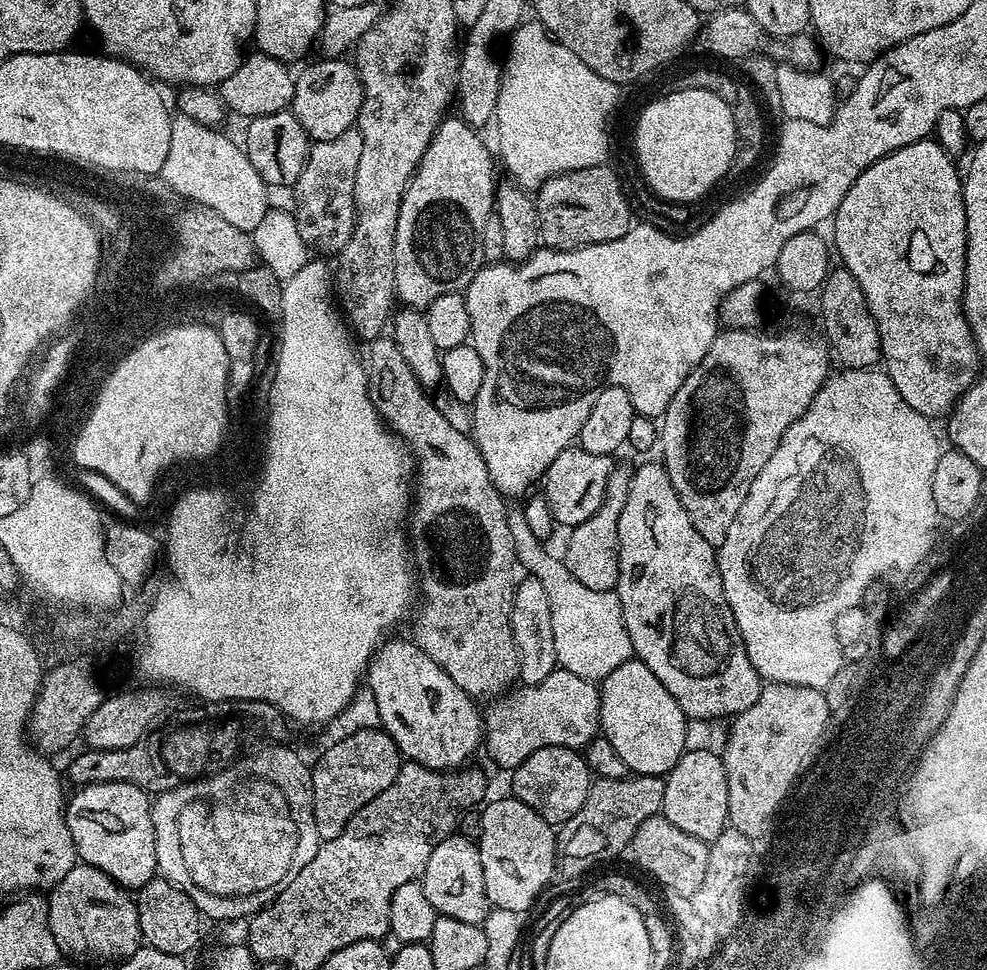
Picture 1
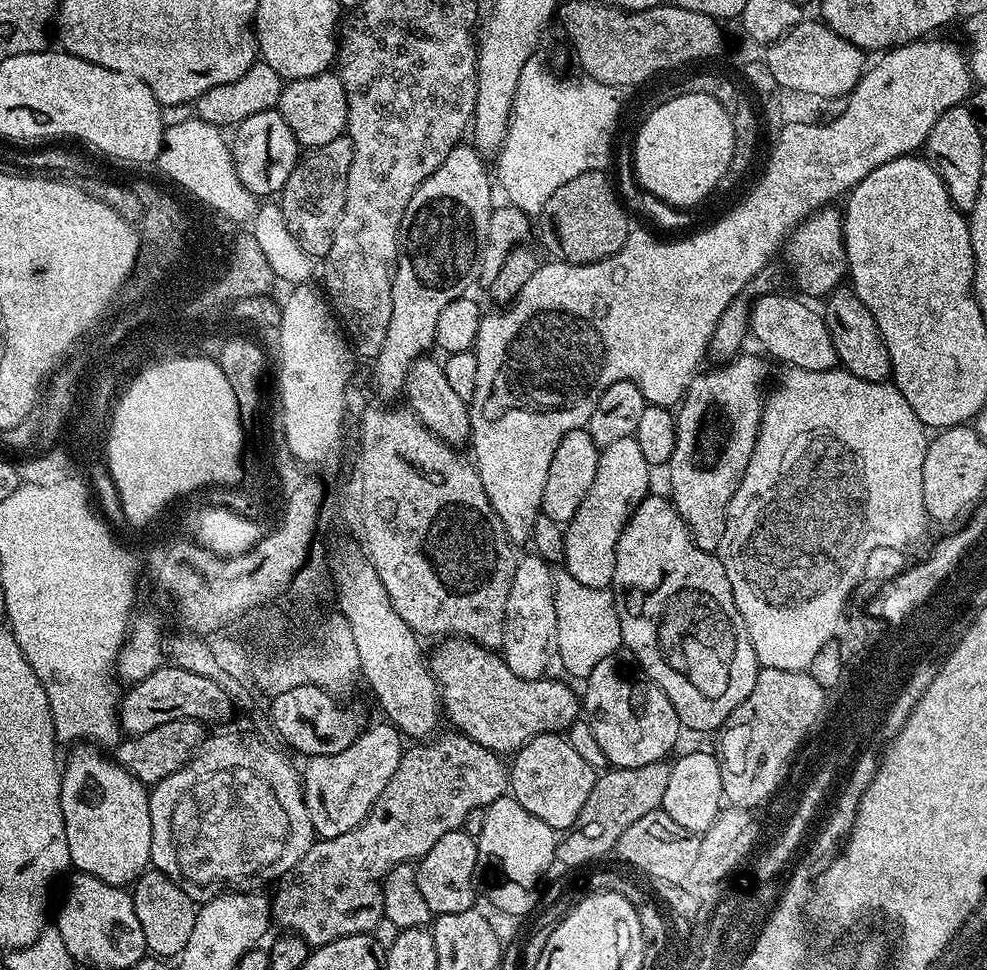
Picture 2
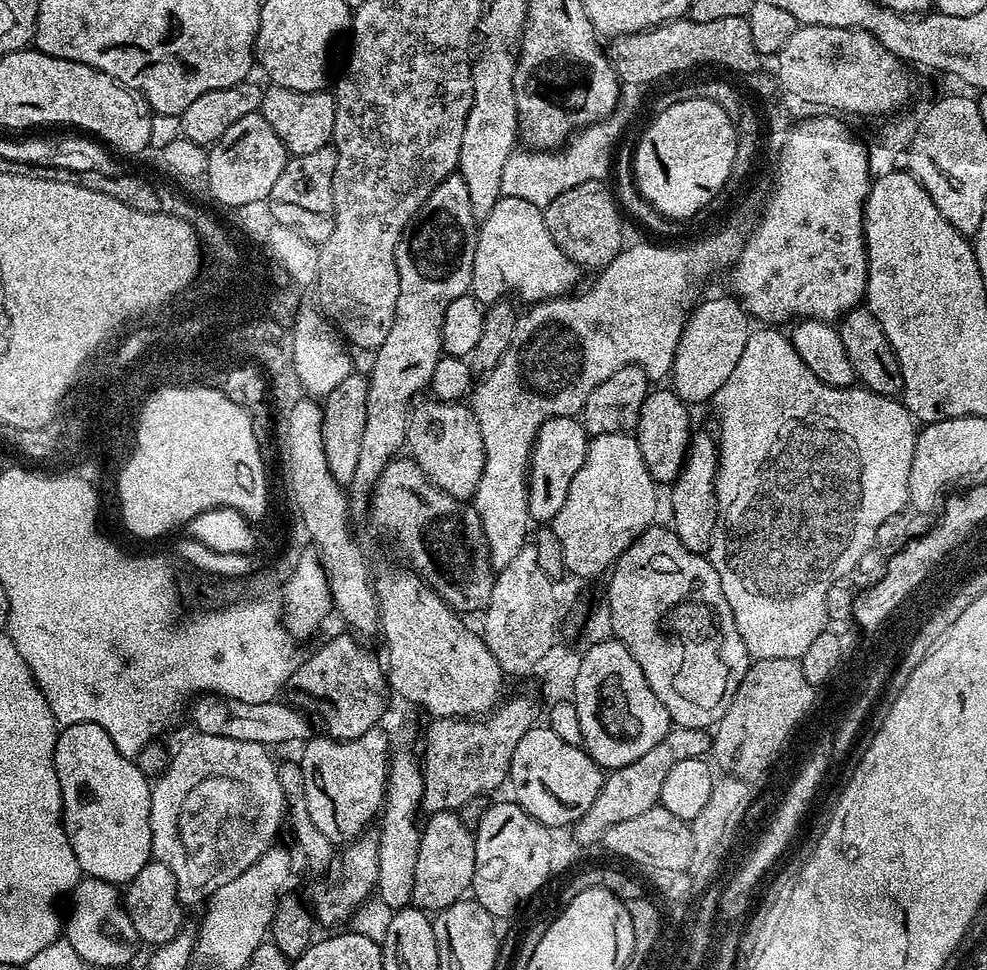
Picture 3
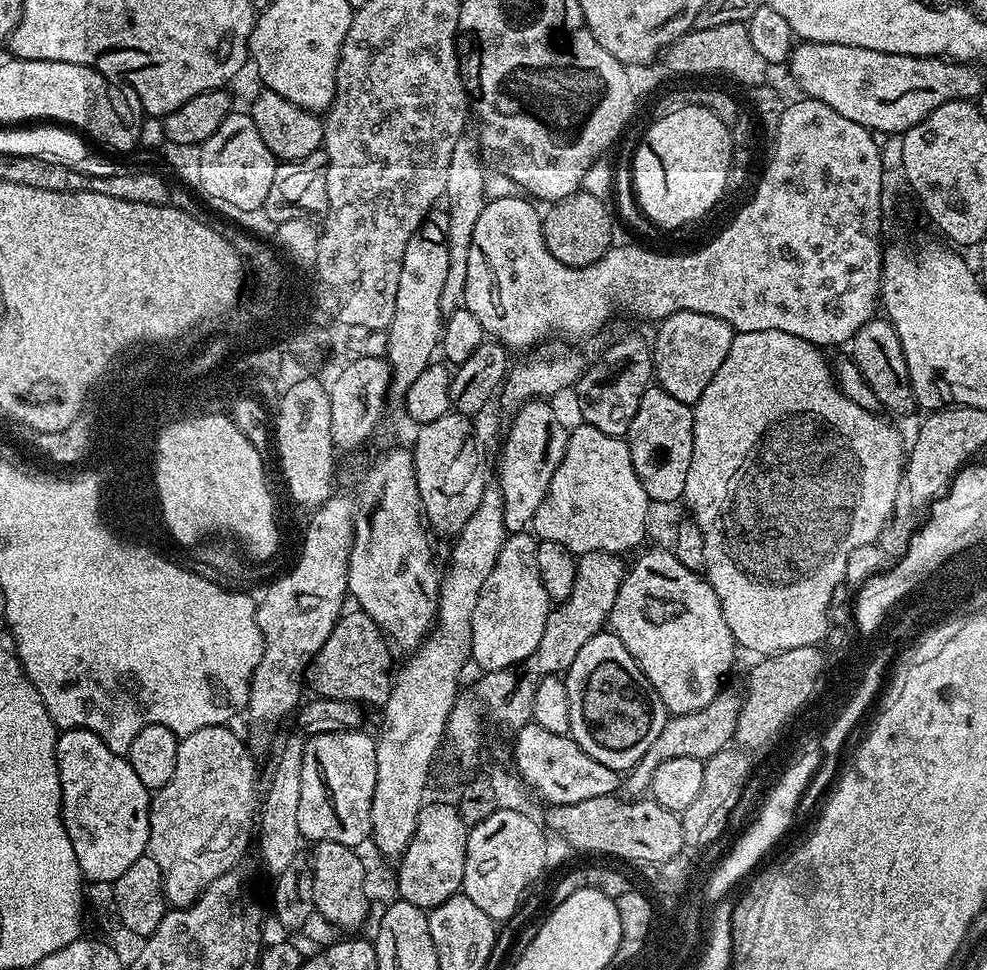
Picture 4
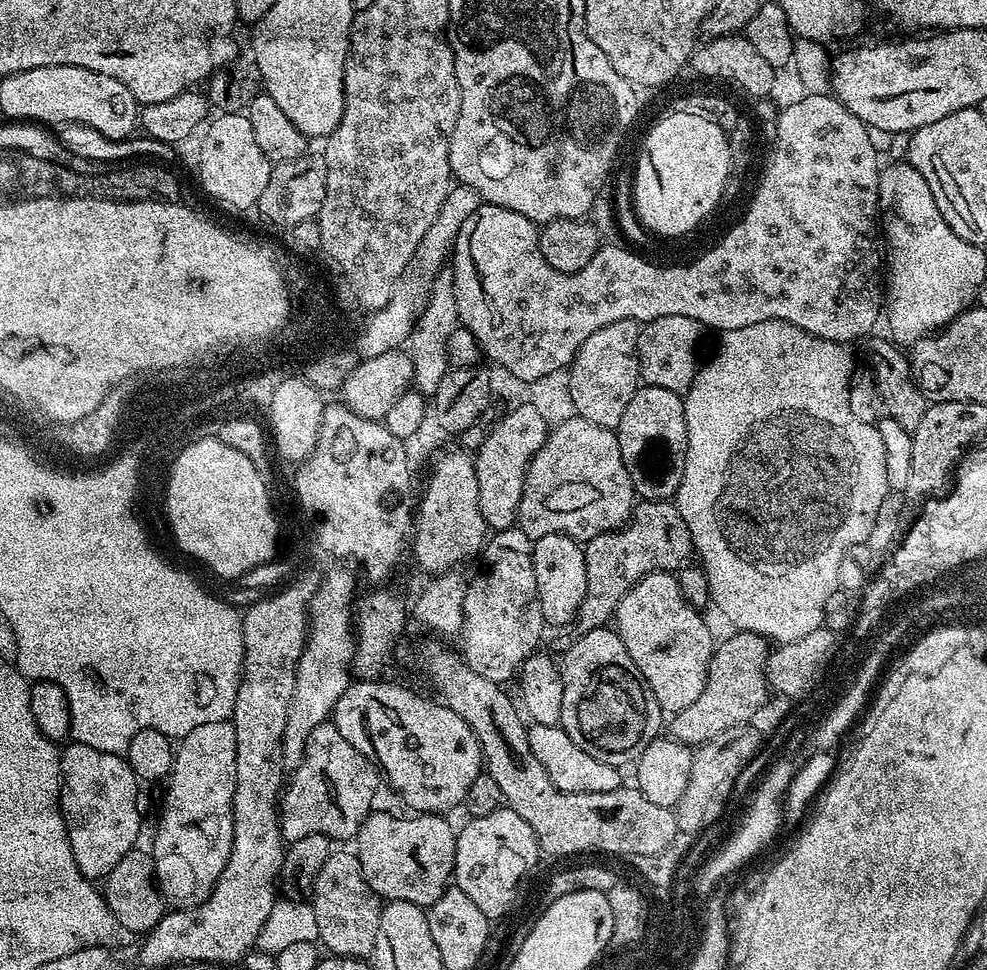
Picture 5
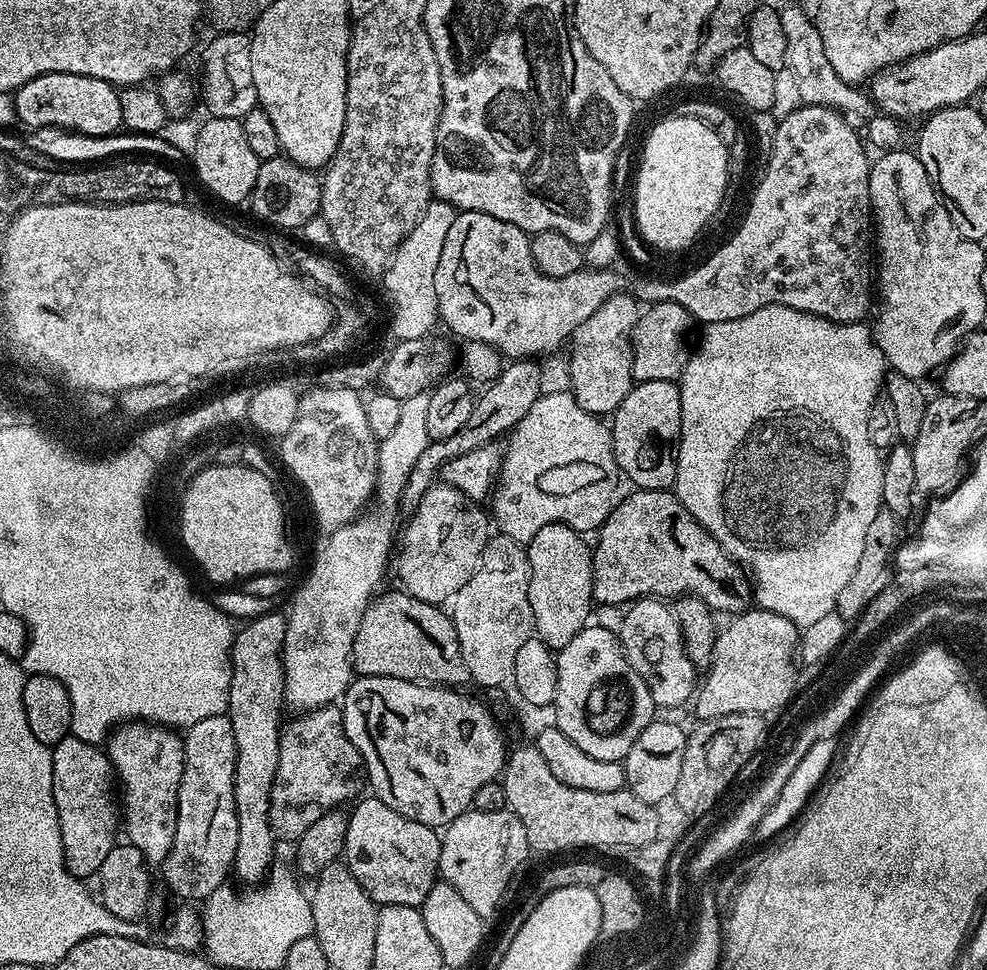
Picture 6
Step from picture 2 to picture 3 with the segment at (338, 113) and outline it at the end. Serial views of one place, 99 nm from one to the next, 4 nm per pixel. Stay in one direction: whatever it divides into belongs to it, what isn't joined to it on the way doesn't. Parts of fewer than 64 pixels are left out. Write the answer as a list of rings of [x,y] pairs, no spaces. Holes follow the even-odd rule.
[[[269,83],[267,87],[260,94],[259,114],[262,118],[266,118],[274,134],[278,134],[282,146],[286,146],[289,157],[310,154],[313,150],[322,150],[331,145],[336,109],[336,98],[331,91],[286,90],[286,86],[274,83]]]

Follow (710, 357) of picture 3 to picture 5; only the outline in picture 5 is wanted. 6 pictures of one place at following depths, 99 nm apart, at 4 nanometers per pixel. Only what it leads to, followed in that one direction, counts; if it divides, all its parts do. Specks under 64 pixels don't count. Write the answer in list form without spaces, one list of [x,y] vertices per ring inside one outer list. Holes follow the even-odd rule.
[[[670,314],[647,321],[640,329],[638,338],[638,362],[640,379],[645,385],[653,384],[662,390],[687,392],[694,382],[696,371],[700,369],[700,343],[704,340],[706,329],[694,318],[682,318],[682,314]]]

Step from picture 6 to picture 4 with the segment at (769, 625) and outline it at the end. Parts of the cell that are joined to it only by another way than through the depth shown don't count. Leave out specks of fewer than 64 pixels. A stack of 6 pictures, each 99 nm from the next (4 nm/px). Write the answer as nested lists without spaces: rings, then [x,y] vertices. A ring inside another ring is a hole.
[[[721,690],[714,698],[714,702],[710,702],[710,706],[706,706],[700,712],[681,716],[669,715],[666,726],[662,726],[662,734],[654,738],[650,750],[646,750],[646,754],[642,754],[640,761],[623,777],[623,791],[628,791],[625,793],[632,798],[643,797],[652,787],[654,770],[658,770],[658,766],[666,762],[666,758],[698,758],[705,761],[723,748],[729,747],[736,735],[741,703],[742,696],[739,691]]]

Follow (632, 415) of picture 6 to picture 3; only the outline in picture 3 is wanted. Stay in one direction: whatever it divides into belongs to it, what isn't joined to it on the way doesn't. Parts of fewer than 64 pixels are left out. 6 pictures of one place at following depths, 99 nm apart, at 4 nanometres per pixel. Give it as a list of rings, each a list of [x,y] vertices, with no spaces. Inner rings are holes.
[[[660,387],[664,388],[658,389],[657,392],[656,389],[649,391],[648,397],[642,402],[642,410],[634,429],[634,435],[642,450],[642,462],[646,462],[646,470],[650,470],[657,485],[668,486],[680,477],[680,472],[684,468],[684,459],[688,457],[688,446],[694,435],[694,429],[692,429],[692,420],[688,417],[689,405],[679,400],[671,387]]]

